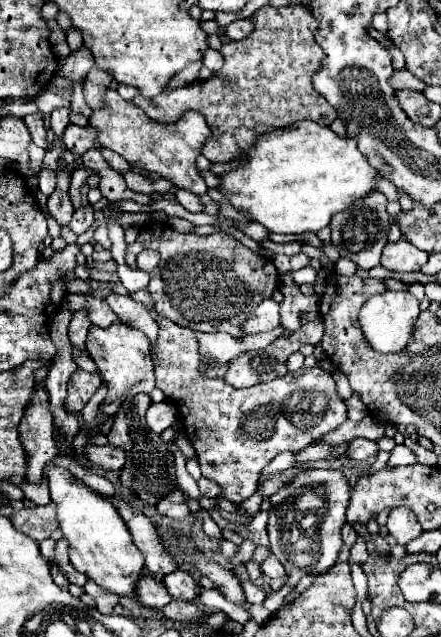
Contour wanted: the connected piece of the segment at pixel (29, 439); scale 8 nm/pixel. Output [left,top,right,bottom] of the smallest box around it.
[19,386,59,484]

